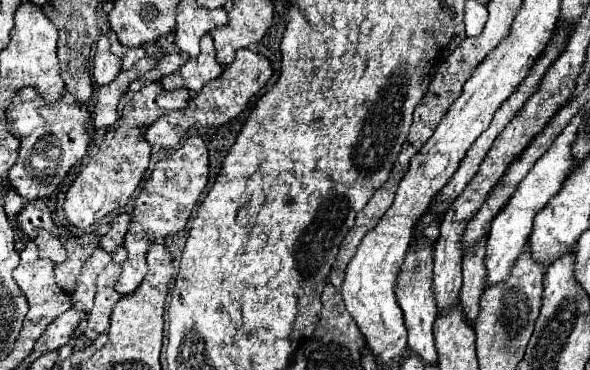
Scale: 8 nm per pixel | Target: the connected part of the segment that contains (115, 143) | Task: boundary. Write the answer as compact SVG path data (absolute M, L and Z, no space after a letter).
M151 83L135 93L125 93L125 99L119 101L119 119L117 125L109 127L99 153L89 159L83 171L77 175L75 183L69 187L65 197L65 217L79 229L91 229L105 215L127 205L131 195L137 191L139 183L145 177L149 167L151 147L145 139L145 131L151 123L173 109L185 109L189 101L187 89L165 91L161 83Z

